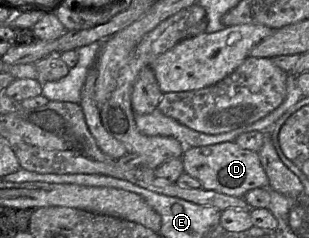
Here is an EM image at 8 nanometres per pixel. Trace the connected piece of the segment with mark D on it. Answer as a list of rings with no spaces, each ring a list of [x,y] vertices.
[[[235,142],[186,148],[181,158],[184,172],[198,179],[202,189],[243,197],[252,189],[268,188],[268,177],[260,163],[258,153],[243,149]]]

